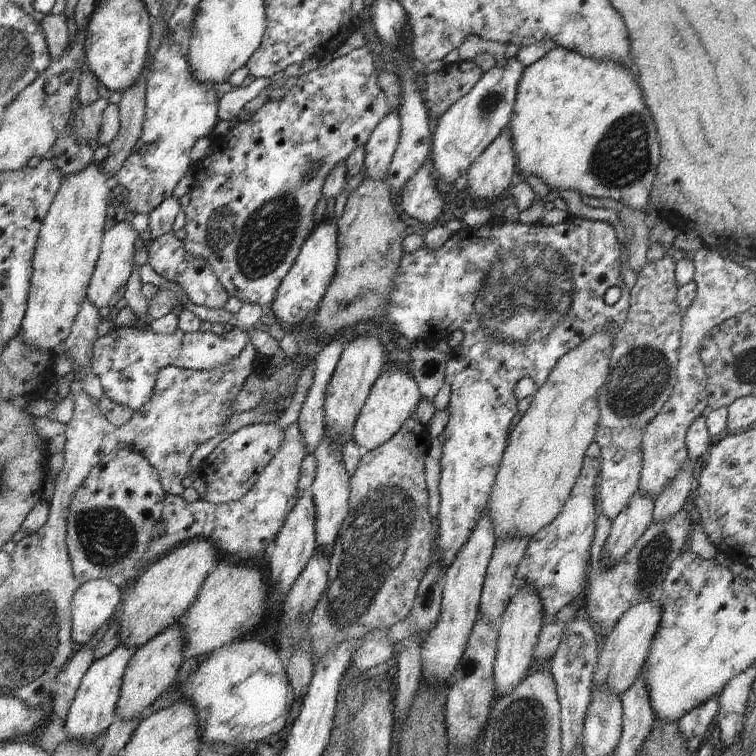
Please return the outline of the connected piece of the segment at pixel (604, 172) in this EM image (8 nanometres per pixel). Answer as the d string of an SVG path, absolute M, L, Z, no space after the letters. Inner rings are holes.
M564 47L551 48L540 60L523 68L507 127L518 168L524 176L537 176L550 189L614 198L624 207L644 211L660 162L660 146L654 120L642 104L642 92L634 84L630 69L606 59L585 57Z

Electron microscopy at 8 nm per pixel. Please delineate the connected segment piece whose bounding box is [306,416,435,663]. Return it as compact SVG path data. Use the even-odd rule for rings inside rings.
M410 416L382 446L367 452L349 480L349 516L341 529L329 556L327 588L310 614L306 634L312 638L315 663L333 644L344 639L359 639L375 629L390 628L410 614L422 578L435 554L432 535L435 520L428 513L428 490L425 479L425 460L432 442L428 426Z

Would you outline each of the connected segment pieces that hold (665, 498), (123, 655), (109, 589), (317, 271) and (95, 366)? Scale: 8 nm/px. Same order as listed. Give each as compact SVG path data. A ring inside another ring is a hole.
M689 460L689 464L678 471L678 474L670 481L661 495L655 500L653 510L654 523L665 523L669 521L677 512L680 512L686 505L686 498L690 496L690 486L692 486L696 461Z
M119 645L110 654L96 659L90 665L82 677L67 712L68 720L65 720L64 731L67 733L68 741L84 744L98 741L107 728L116 721L115 710L122 686L122 677L133 652L133 648Z
M102 577L83 582L71 600L71 635L76 647L88 644L96 630L111 620L124 596L122 586Z
M322 220L302 245L292 268L278 285L278 290L271 302L272 312L285 328L302 322L310 312L317 310L328 285L334 280L338 270L338 233L333 220Z
M149 327L114 328L93 343L91 372L98 376L106 397L137 411L151 400L157 374L164 367L209 371L234 360L248 343L248 333L238 327L220 335L212 330L185 333L182 329L176 329L173 333L163 335Z

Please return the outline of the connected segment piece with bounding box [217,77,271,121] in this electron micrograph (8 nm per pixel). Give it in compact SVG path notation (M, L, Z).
M262 77L255 80L246 87L235 86L228 93L220 98L218 103L217 117L219 121L234 121L238 114L242 112L242 108L254 100L264 88L271 83L271 80Z

